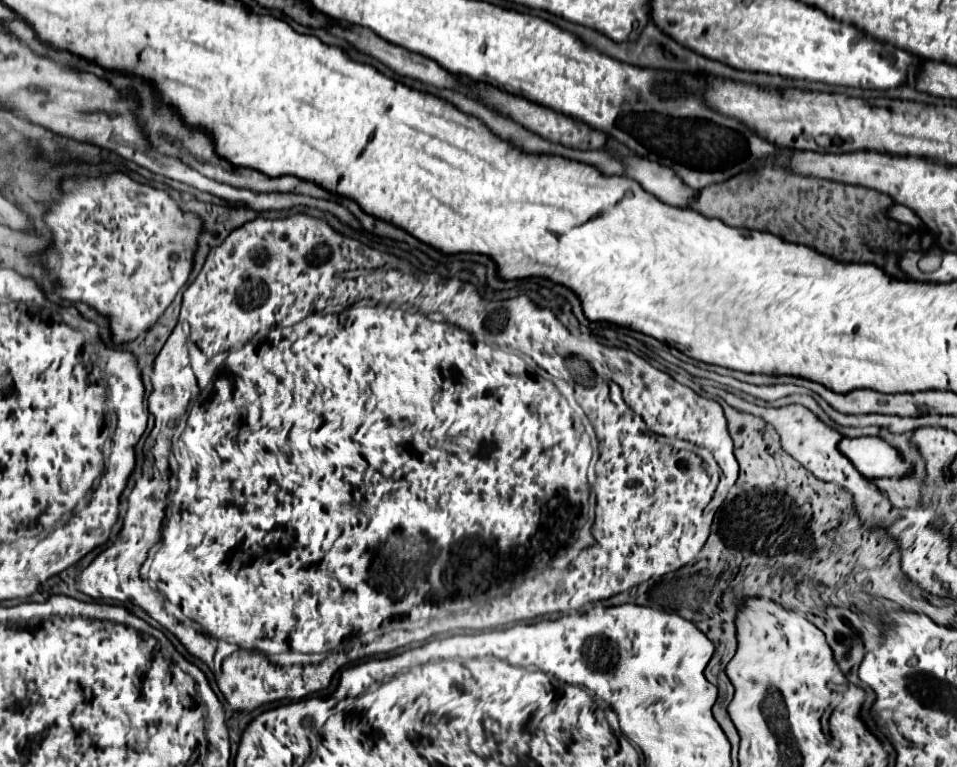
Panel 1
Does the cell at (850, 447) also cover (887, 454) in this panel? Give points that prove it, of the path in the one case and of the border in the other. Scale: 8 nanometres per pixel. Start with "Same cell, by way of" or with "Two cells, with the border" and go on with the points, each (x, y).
Same cell, by way of (868, 454)

